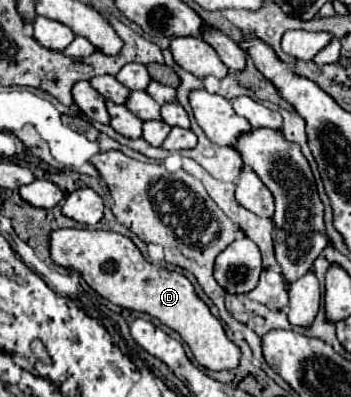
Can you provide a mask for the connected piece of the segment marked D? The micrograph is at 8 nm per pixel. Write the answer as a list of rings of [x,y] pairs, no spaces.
[[[58,229],[50,233],[50,255],[56,265],[78,271],[84,281],[104,299],[124,309],[148,313],[174,329],[188,343],[202,367],[224,371],[240,365],[240,349],[226,337],[222,323],[196,295],[194,285],[184,275],[174,271],[170,273],[162,265],[152,265],[146,261],[128,237],[112,231]]]

